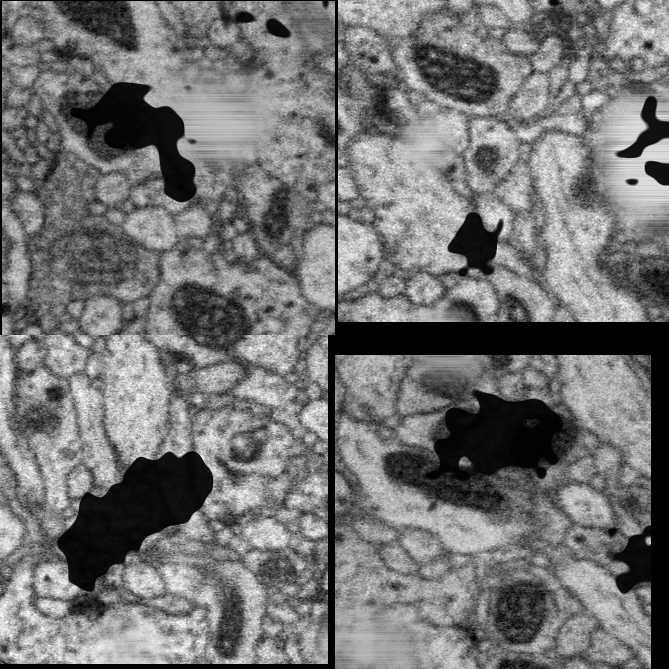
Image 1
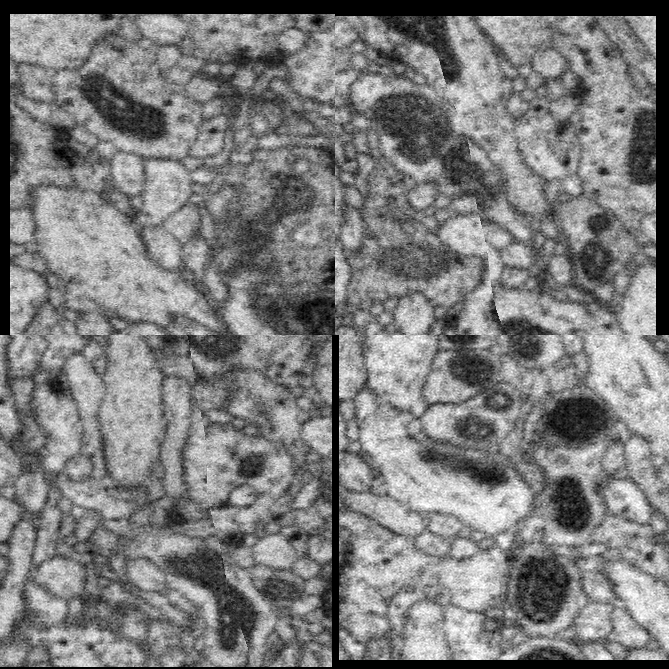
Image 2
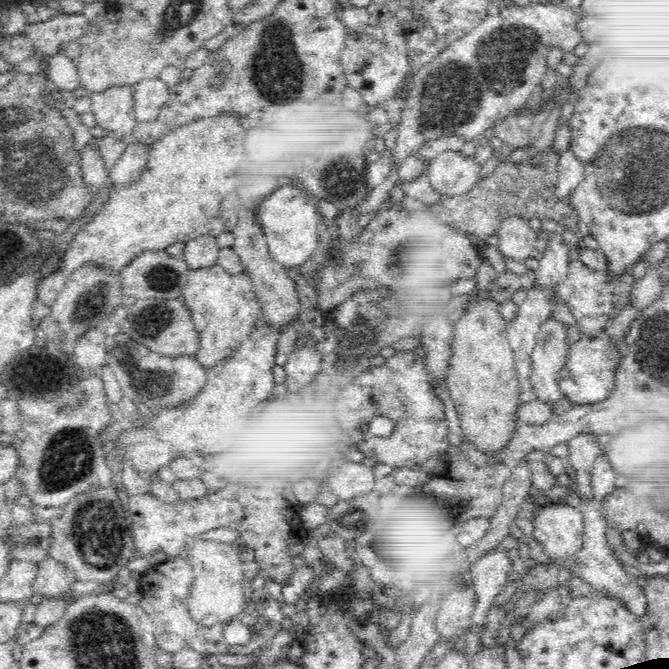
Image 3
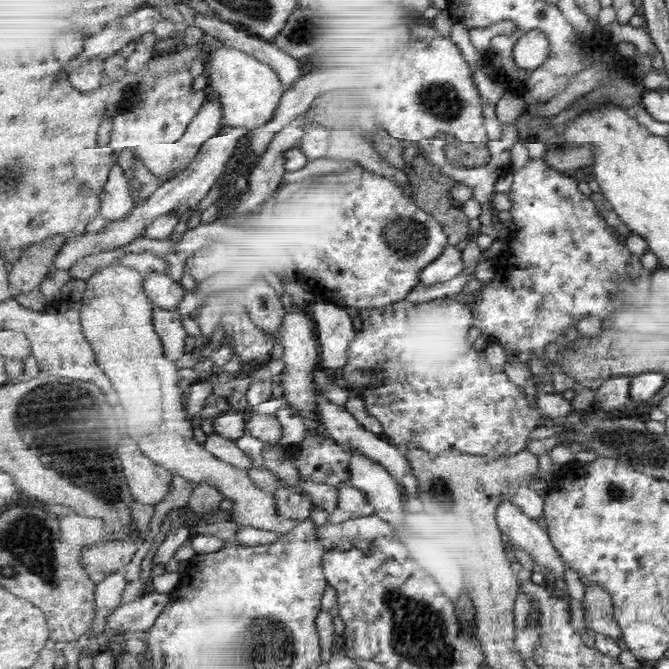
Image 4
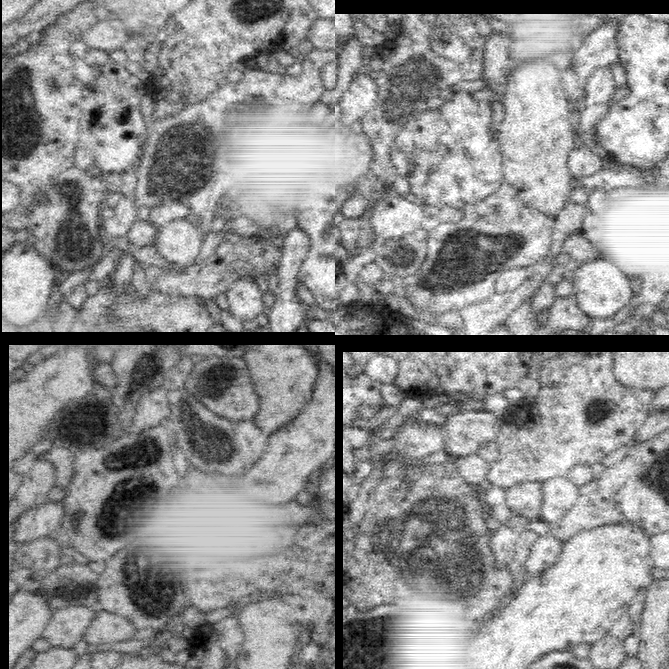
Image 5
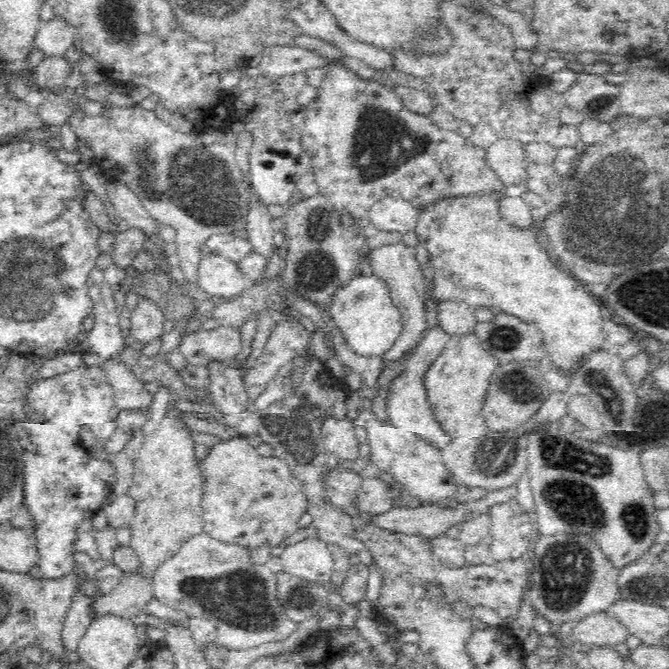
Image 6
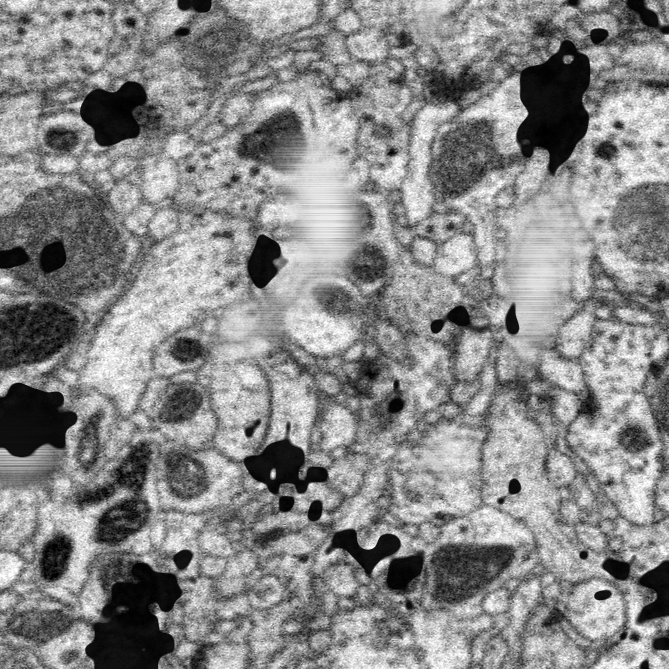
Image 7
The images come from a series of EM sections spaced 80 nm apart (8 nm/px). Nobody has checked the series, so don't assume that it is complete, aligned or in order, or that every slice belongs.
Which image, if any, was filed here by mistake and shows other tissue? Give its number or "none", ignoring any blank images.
4

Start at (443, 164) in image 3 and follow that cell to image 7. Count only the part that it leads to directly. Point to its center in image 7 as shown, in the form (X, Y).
(458, 255)

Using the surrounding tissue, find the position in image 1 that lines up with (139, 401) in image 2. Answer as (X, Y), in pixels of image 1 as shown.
(138, 411)

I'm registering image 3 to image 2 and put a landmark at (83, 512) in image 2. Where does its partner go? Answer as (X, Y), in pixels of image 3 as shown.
(534, 458)

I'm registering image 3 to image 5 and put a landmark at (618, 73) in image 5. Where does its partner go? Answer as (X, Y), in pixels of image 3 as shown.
(565, 322)

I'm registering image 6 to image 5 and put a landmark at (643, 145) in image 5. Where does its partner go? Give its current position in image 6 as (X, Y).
(61, 497)

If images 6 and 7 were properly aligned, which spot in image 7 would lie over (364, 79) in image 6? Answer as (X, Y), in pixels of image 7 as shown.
(287, 75)

